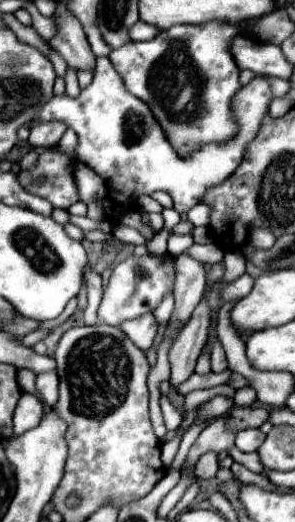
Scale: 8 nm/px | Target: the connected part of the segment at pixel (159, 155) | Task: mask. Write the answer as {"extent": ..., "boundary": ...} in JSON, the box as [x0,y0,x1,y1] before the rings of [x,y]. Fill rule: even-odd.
{"extent":[39,57,273,218],"boundary":[[[99,57],[91,85],[81,89],[81,95],[75,99],[67,95],[53,97],[39,113],[39,119],[65,121],[77,133],[79,145],[73,155],[67,156],[73,161],[73,175],[83,203],[96,201],[106,215],[115,218],[115,201],[111,201],[111,193],[107,192],[109,183],[119,177],[121,181],[133,183],[133,199],[151,195],[153,191],[167,191],[173,199],[173,207],[183,215],[201,203],[207,189],[221,185],[239,167],[247,145],[255,139],[255,133],[269,111],[271,101],[273,93],[269,77],[257,75],[235,99],[235,117],[239,121],[237,137],[225,145],[203,145],[191,159],[185,161],[173,151],[149,107],[125,89],[125,83],[111,61],[107,57]]]}

